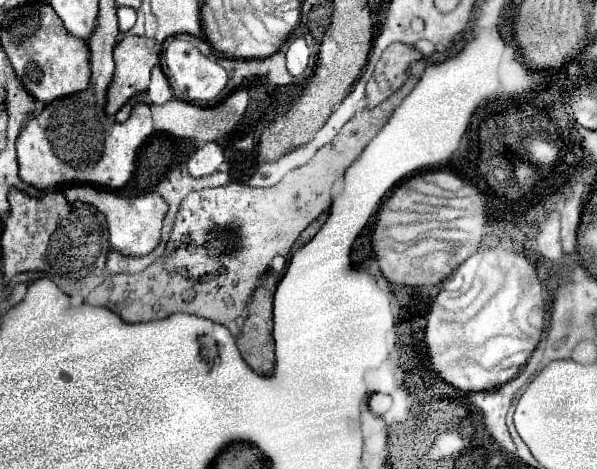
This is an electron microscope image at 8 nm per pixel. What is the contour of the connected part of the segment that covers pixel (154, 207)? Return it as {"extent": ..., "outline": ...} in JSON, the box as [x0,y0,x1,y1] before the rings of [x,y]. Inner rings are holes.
{"extent":[65,186,167,256],"outline":[[[71,186],[65,190],[65,196],[69,202],[85,202],[91,204],[95,208],[99,208],[105,218],[107,218],[107,226],[109,226],[109,242],[113,246],[113,250],[125,254],[125,256],[147,256],[151,254],[161,240],[161,228],[163,228],[163,218],[167,214],[167,202],[157,194],[157,192],[149,192],[143,196],[133,196],[133,198],[123,198],[117,196],[109,190],[101,190],[101,188],[93,188],[93,186]]]}

